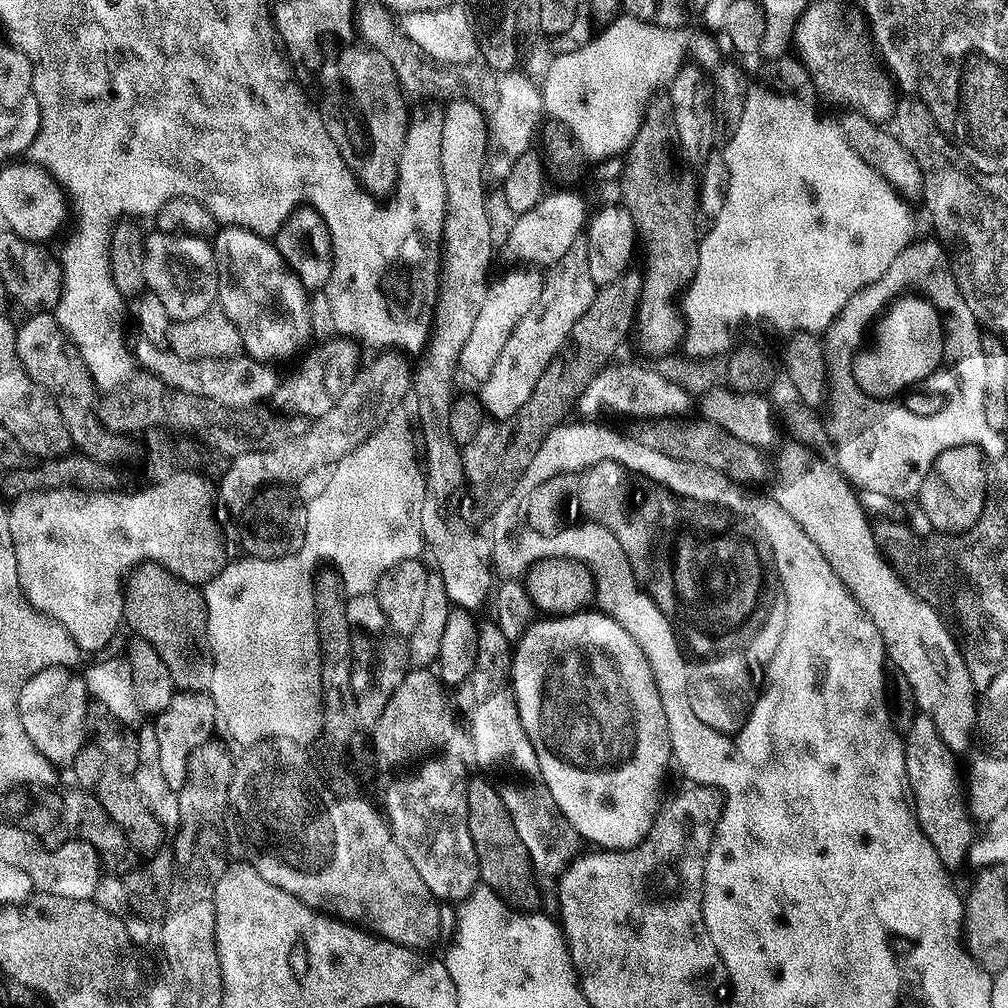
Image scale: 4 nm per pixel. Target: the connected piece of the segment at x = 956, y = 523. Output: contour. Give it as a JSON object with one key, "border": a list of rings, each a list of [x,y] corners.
{"border":[[[976,444],[954,446],[942,454],[930,466],[918,493],[920,508],[928,519],[928,524],[940,534],[963,534],[976,525],[984,509],[984,499],[988,493],[989,469],[984,469],[986,457],[984,449]]]}

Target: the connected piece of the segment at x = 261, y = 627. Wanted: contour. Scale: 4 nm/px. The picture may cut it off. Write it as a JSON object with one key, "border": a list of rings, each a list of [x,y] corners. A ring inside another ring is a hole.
{"border":[[[400,410],[393,411],[392,415],[388,417],[387,420],[384,421],[383,424],[380,425],[379,429],[376,431],[370,439],[367,440],[362,446],[358,446],[354,451],[350,454],[346,454],[346,458],[342,458],[338,463],[331,469],[332,477],[329,478],[328,481],[324,484],[324,489],[321,490],[320,493],[317,494],[316,497],[313,498],[312,501],[307,501],[306,504],[306,511],[308,517],[306,518],[306,530],[304,531],[304,541],[302,542],[302,546],[298,551],[296,551],[295,556],[290,557],[287,556],[286,558],[282,558],[281,560],[257,560],[255,558],[243,558],[244,560],[236,560],[233,559],[231,562],[225,564],[224,569],[219,572],[213,580],[209,580],[207,584],[203,585],[202,588],[202,595],[204,598],[204,608],[208,611],[208,617],[206,618],[206,626],[208,627],[208,649],[212,652],[212,661],[214,662],[214,682],[212,683],[212,687],[210,689],[210,695],[212,700],[216,704],[216,714],[219,720],[219,723],[222,725],[222,728],[225,728],[226,731],[229,732],[230,735],[233,736],[234,739],[240,743],[240,746],[251,746],[253,744],[258,744],[262,740],[292,740],[294,743],[299,744],[301,746],[308,746],[308,743],[311,742],[312,739],[315,738],[317,735],[318,737],[324,731],[324,706],[322,703],[322,689],[320,687],[320,639],[316,636],[316,614],[314,611],[314,571],[312,572],[312,567],[315,566],[319,560],[329,560],[331,567],[334,569],[341,585],[343,591],[347,593],[349,597],[353,596],[367,596],[369,594],[375,593],[376,584],[380,580],[380,576],[384,572],[388,572],[392,569],[398,562],[402,562],[403,560],[410,560],[421,555],[420,551],[423,553],[426,548],[426,536],[423,531],[420,532],[416,529],[416,516],[412,513],[412,508],[408,504],[403,504],[402,501],[399,500],[396,496],[391,496],[392,492],[392,468],[394,471],[397,472],[398,475],[401,476],[404,480],[412,480],[415,478],[416,475],[421,475],[422,472],[422,464],[416,461],[416,448],[412,445],[412,424],[410,421],[407,420],[406,417],[400,413]]]}

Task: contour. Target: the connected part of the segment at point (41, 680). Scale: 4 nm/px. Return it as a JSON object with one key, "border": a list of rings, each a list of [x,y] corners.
{"border":[[[47,668],[33,672],[32,677],[24,682],[18,698],[20,721],[22,730],[26,730],[26,738],[30,738],[38,754],[42,754],[54,766],[71,765],[78,750],[84,748],[88,740],[86,714],[89,707],[90,697],[84,677],[70,668]]]}

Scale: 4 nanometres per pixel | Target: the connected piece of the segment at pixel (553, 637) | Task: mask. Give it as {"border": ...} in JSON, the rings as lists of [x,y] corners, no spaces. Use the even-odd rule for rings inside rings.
{"border":[[[585,610],[576,612],[572,616],[537,619],[526,630],[526,634],[522,634],[522,638],[515,641],[514,651],[510,657],[512,693],[516,699],[518,714],[522,718],[522,726],[534,746],[539,779],[544,787],[550,790],[550,794],[554,798],[558,810],[566,818],[566,822],[570,822],[570,826],[574,826],[581,841],[588,843],[589,840],[592,846],[600,850],[633,848],[634,845],[642,843],[661,807],[660,787],[664,784],[664,775],[668,772],[668,764],[670,768],[673,759],[666,710],[662,710],[662,698],[658,698],[658,686],[654,682],[650,662],[646,662],[646,654],[642,654],[638,642],[634,642],[634,638],[630,638],[630,634],[626,634],[626,630],[622,630],[622,626],[618,626],[618,622],[607,616],[605,612]]]}

